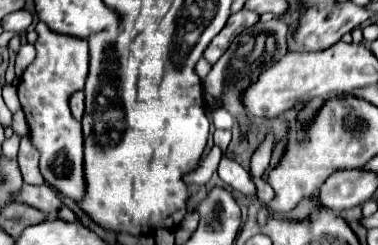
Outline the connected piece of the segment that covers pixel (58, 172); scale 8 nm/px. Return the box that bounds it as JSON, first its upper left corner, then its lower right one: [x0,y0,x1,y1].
[18,21,88,201]

